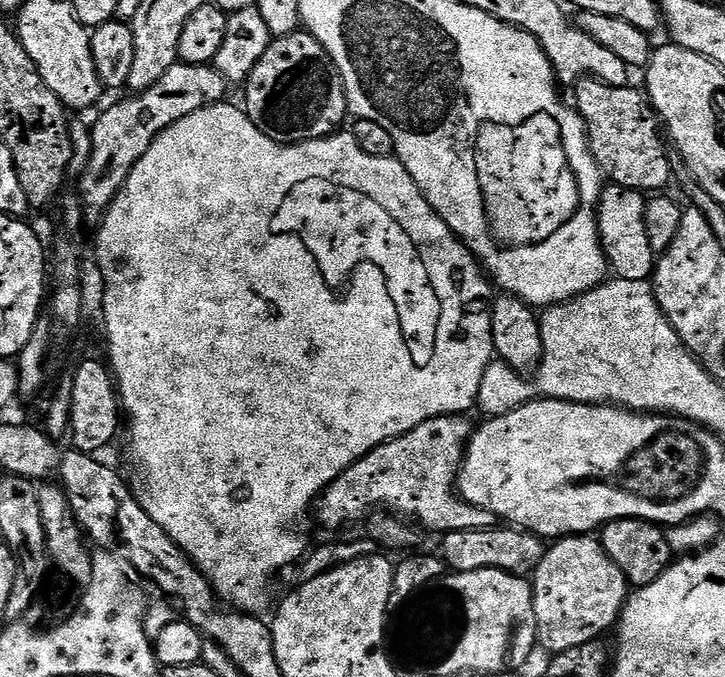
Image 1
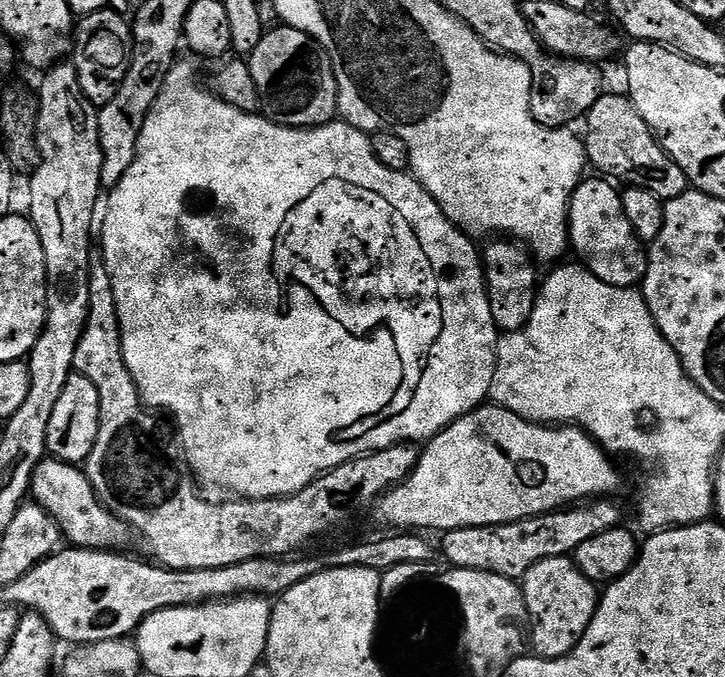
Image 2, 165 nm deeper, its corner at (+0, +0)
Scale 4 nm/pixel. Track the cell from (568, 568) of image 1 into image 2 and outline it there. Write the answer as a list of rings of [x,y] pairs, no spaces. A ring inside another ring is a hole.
[[[567,556],[539,560],[522,578],[524,601],[530,621],[530,648],[535,655],[545,660],[556,660],[574,650],[574,646],[588,632],[590,622],[596,613],[598,588],[582,570],[578,570],[575,559]]]

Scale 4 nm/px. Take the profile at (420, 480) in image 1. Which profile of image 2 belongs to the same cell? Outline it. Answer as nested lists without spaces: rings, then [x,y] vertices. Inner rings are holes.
[[[100,254],[89,255],[88,281],[90,282],[90,302],[86,326],[82,330],[82,338],[78,342],[78,350],[74,354],[74,369],[85,376],[98,390],[98,442],[94,442],[94,450],[90,450],[86,461],[88,481],[92,484],[94,494],[117,516],[129,529],[134,530],[144,539],[148,552],[157,565],[172,570],[214,570],[222,566],[234,566],[238,562],[263,560],[265,558],[288,558],[299,548],[307,546],[311,540],[324,536],[328,528],[336,528],[344,524],[355,512],[364,507],[375,505],[376,501],[390,488],[401,484],[414,470],[420,460],[421,449],[415,443],[405,442],[383,448],[377,452],[369,452],[358,460],[351,460],[334,470],[325,472],[310,486],[298,490],[293,496],[279,496],[269,500],[245,500],[228,498],[225,504],[211,504],[204,500],[199,492],[183,455],[174,439],[173,433],[160,425],[161,417],[149,410],[140,398],[134,378],[130,378],[130,370],[126,370],[126,362],[122,354],[122,338],[118,322],[118,306],[114,302],[114,282],[110,282],[110,274],[104,265],[104,257]]]

